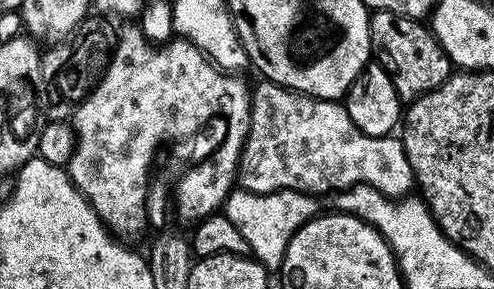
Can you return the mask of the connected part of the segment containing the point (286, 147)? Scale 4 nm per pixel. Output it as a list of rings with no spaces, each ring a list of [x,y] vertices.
[[[268,80],[258,83],[251,90],[249,134],[237,166],[240,189],[256,194],[298,190],[333,196],[355,186],[370,186],[398,200],[414,189],[413,169],[400,137],[367,136],[340,101],[312,98]]]

